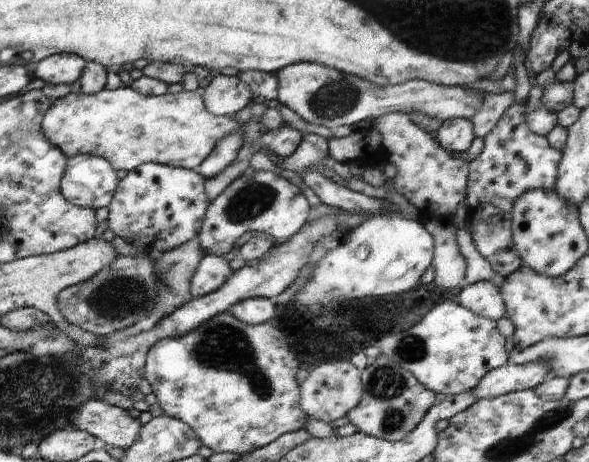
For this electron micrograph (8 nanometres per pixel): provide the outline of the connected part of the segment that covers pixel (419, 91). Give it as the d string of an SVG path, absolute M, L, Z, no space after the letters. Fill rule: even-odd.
M293 63L289 67L283 67L277 73L279 105L289 107L305 123L323 125L331 131L335 131L335 127L341 127L341 125L353 127L367 119L373 121L377 115L383 115L389 111L411 113L411 109L433 117L435 123L443 123L447 119L469 121L469 117L481 103L481 95L483 95L481 91L467 91L461 87L439 87L439 85L429 85L425 81L407 81L401 85L381 87L357 75L337 71L319 63Z

